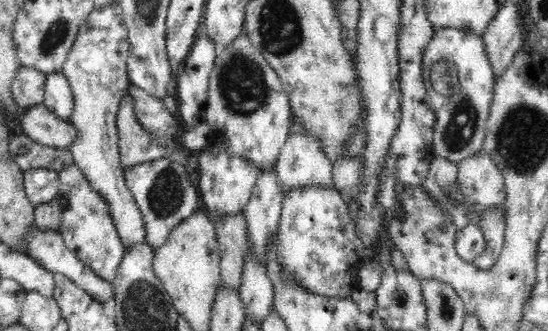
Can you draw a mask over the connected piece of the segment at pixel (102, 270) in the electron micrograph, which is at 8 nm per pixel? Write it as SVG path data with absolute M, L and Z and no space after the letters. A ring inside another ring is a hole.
M76 163L58 172L60 179L59 193L56 200L60 204L60 226L67 249L77 254L77 257L95 272L95 275L107 282L117 278L117 271L126 249L121 243L112 215L108 210L104 197L95 191Z

